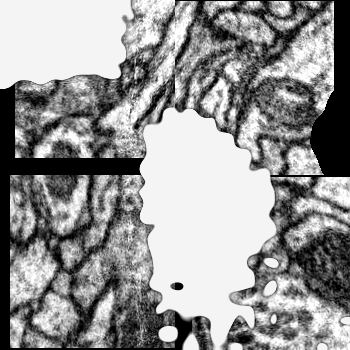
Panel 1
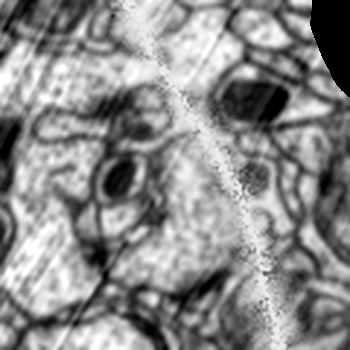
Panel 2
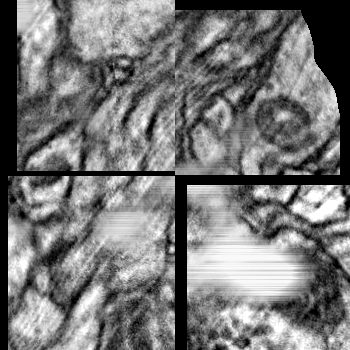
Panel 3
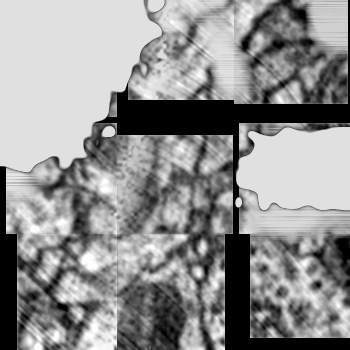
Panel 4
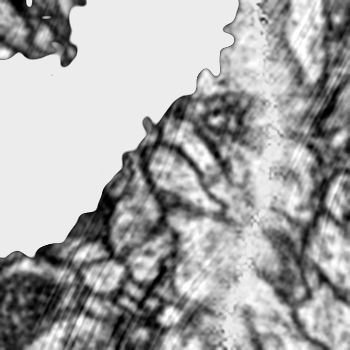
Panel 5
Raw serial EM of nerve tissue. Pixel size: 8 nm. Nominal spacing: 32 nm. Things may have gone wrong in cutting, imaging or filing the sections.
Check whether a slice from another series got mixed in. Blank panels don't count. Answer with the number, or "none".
2

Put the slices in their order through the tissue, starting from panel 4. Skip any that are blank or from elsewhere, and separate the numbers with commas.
4, 1, 3, 5

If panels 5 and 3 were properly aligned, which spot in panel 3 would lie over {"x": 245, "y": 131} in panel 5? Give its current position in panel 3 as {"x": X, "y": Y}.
{"x": 99, "y": 91}

